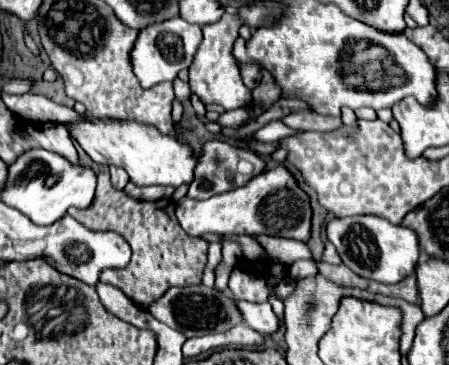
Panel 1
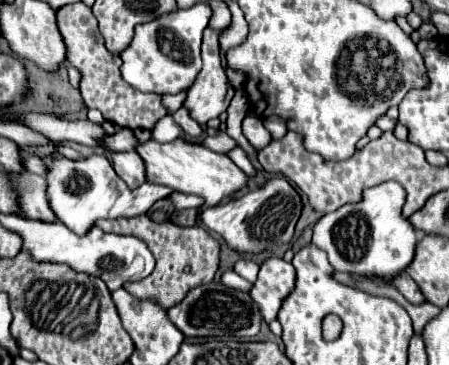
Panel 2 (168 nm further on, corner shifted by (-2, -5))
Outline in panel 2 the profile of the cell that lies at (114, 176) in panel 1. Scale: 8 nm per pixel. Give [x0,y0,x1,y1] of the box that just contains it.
[112,151,146,189]

